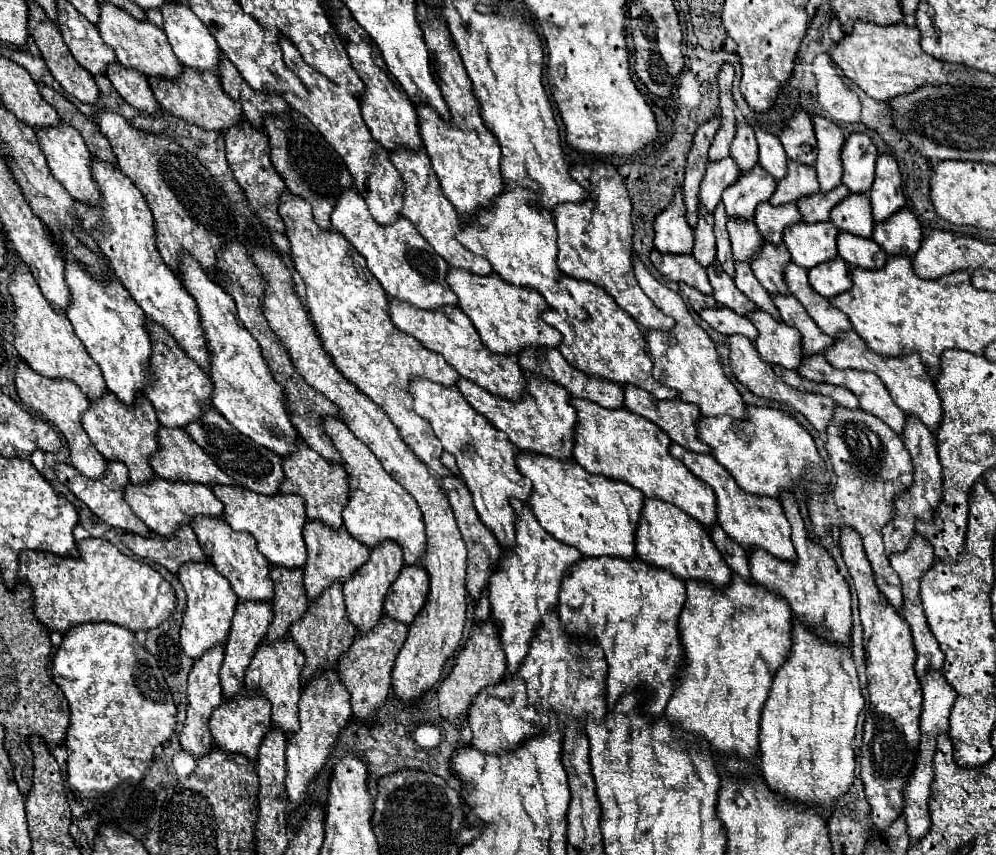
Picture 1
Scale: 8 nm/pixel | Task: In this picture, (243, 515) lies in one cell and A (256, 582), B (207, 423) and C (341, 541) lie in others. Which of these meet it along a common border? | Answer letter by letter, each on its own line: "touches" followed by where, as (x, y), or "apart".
A: touches (248, 533)
B: touches (255, 491)
C: touches (304, 542)

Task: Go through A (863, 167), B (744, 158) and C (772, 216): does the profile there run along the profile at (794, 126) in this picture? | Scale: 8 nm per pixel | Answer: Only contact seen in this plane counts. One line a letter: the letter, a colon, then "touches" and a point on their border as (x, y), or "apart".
A: apart
B: apart
C: apart

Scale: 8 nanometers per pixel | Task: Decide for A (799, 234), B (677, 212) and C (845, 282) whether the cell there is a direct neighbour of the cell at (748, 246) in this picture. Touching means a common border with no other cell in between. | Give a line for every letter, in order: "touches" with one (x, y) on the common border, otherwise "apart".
A: apart
B: apart
C: apart

